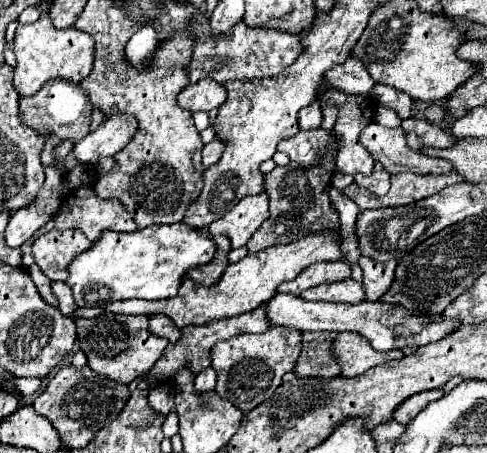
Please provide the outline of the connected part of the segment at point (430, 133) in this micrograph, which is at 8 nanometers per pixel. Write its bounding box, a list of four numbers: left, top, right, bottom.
[402,118,454,150]

